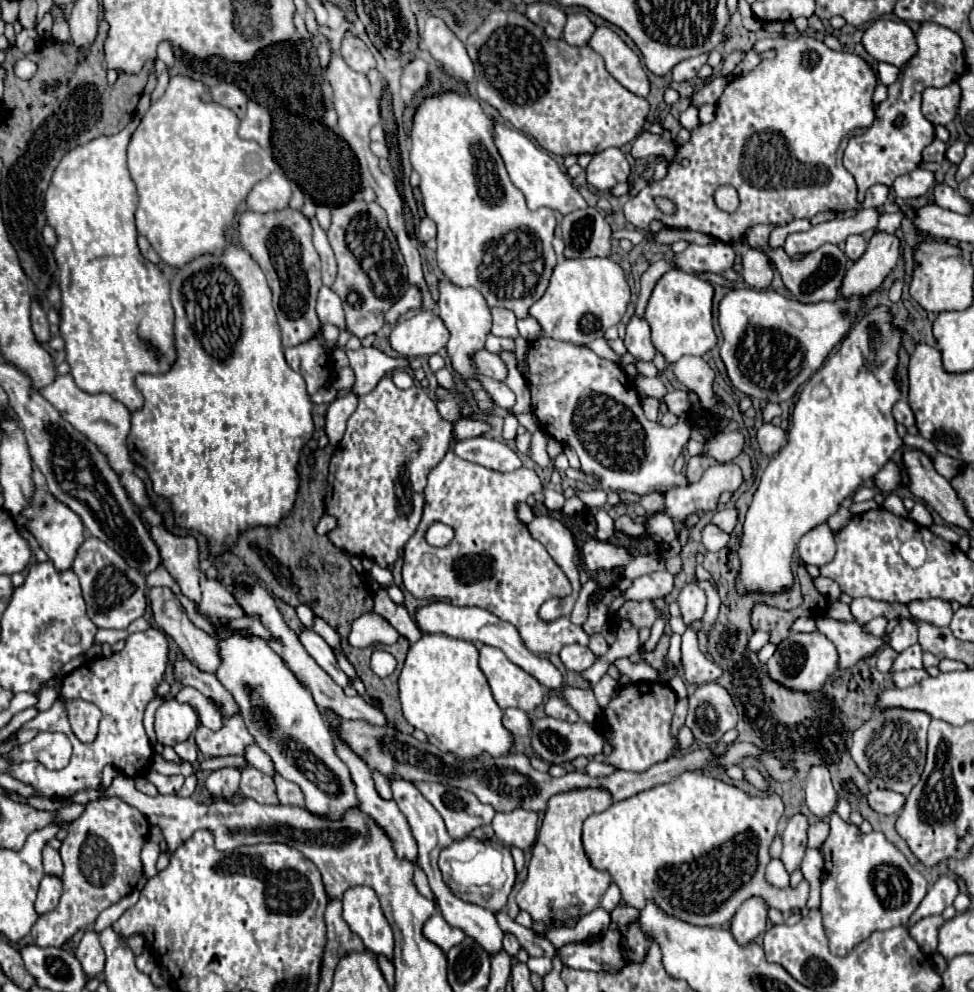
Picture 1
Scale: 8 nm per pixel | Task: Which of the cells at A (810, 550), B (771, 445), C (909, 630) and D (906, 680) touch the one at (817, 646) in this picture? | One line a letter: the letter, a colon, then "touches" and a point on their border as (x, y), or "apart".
A: apart
B: apart
C: apart
D: apart

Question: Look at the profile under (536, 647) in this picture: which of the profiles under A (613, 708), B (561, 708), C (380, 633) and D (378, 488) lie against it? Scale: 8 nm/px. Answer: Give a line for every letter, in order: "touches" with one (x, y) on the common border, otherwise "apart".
A: apart
B: apart
C: apart
D: touches (424, 498)

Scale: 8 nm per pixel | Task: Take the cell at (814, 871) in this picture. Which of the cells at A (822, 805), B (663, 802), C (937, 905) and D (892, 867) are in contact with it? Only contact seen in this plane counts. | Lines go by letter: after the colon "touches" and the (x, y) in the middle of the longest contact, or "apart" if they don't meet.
A: apart
B: touches (808, 890)
C: apart
D: touches (822, 877)

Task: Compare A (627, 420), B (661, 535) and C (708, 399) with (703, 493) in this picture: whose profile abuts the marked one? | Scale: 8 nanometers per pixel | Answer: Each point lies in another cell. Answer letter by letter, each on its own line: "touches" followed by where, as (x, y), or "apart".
A: touches (677, 486)
B: touches (668, 515)
C: apart

